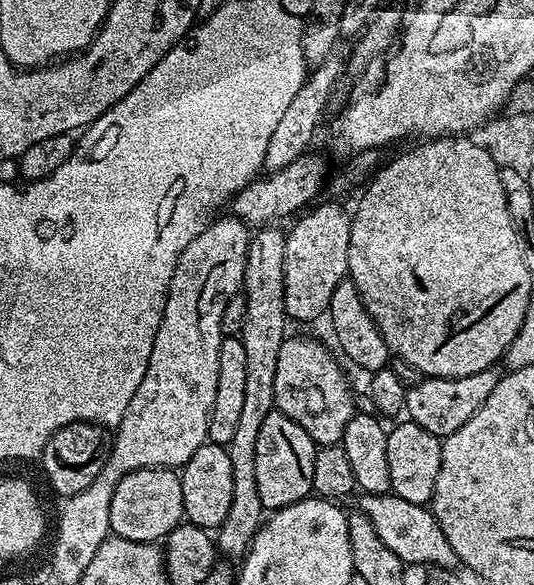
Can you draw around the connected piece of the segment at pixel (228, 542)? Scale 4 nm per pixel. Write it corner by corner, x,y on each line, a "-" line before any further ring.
272,226
257,227
248,242
248,257
242,285
242,295
245,296
247,304
246,322
239,334
242,346
246,346
245,401
237,430
227,445
233,471
234,491
229,513
216,530
217,551
223,557
226,555
238,558
247,553
249,545
259,532
260,525
263,524
266,510
258,495
254,457
257,453
258,433
262,428
263,419
275,409
274,377
278,350
282,350
282,342
289,331
287,328
290,327
284,301
285,233
275,232
276,230

